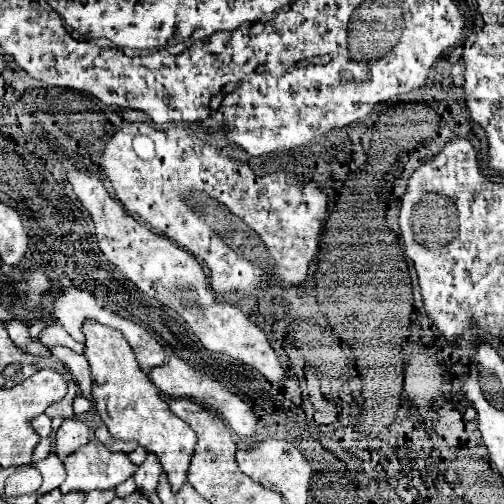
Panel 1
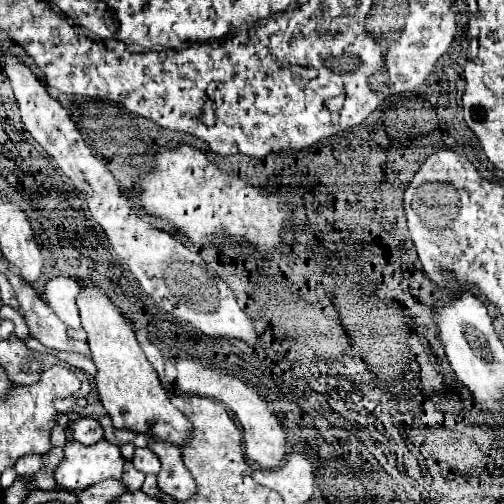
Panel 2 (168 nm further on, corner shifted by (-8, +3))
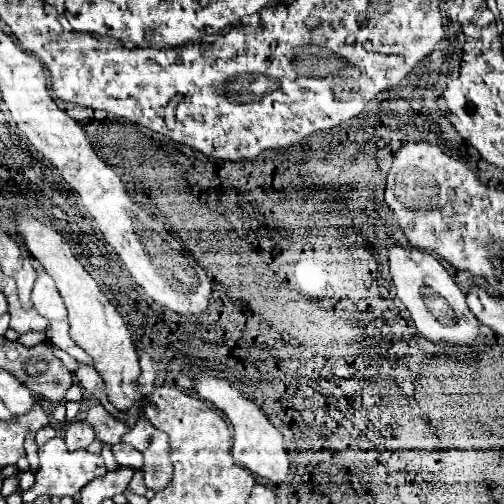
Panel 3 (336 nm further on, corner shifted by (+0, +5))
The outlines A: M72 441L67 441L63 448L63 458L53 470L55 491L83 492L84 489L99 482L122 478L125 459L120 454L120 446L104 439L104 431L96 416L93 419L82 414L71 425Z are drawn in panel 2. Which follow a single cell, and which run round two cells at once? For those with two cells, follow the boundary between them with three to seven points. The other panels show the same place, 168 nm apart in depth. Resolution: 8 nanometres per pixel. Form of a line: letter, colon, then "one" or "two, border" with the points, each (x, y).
A: two, border (103, 439), (86, 445), (73, 440)

